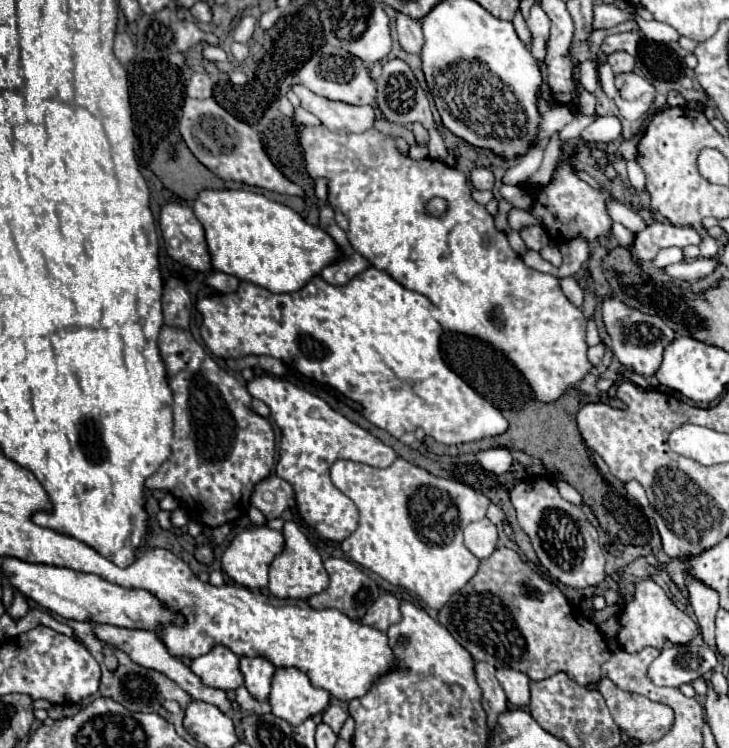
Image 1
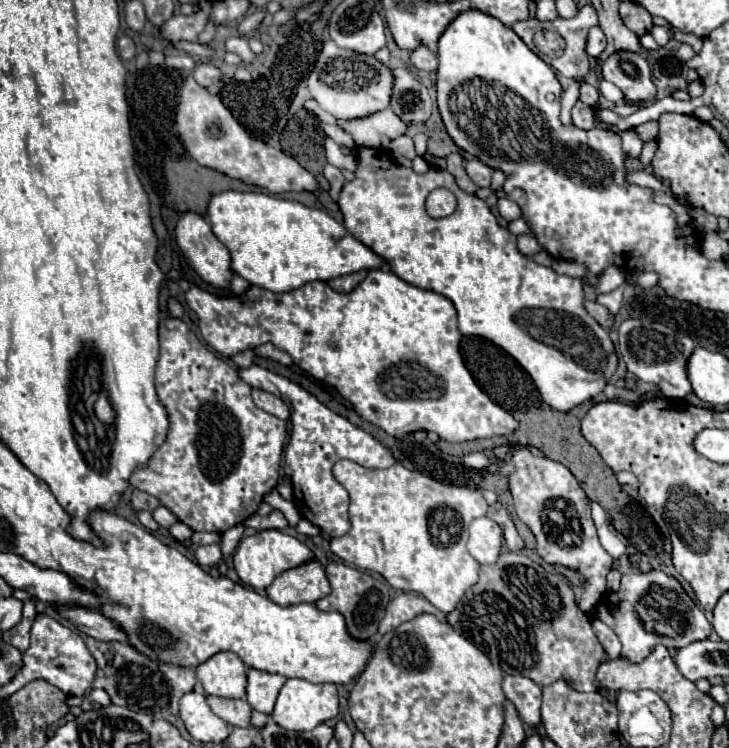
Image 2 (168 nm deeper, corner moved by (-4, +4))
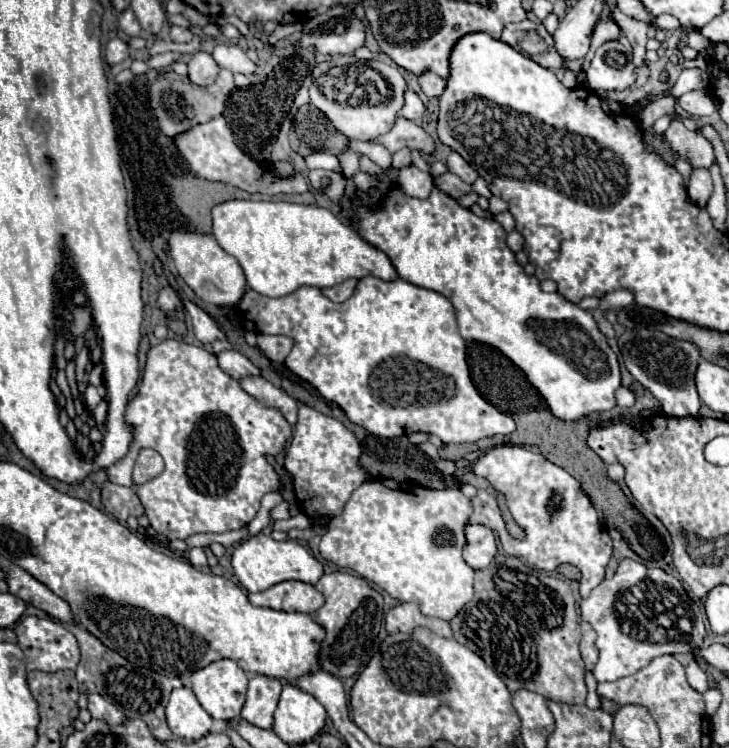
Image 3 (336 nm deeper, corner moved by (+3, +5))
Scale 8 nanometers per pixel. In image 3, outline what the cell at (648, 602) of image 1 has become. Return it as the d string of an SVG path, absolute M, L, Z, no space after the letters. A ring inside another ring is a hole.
M623 558L611 580L603 580L589 598L581 600L581 618L597 632L597 682L613 682L635 674L663 654L687 654L703 644L705 626L701 608L687 596L681 582L661 568L647 568Z

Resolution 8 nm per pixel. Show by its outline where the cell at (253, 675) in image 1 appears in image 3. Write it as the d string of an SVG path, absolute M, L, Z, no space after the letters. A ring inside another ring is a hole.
M253 676L247 688L247 700L243 704L241 716L261 728L273 726L273 712L281 694L281 680L269 676Z

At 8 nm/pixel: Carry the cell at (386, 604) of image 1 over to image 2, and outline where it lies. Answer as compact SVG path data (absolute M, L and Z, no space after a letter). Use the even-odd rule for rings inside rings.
M402 593L396 599L390 601L390 605L386 607L386 617L380 621L380 635L394 631L398 625L418 617L420 613L432 613L436 615L440 621L446 623L446 615L442 611L438 611L434 605L430 605L424 597L416 595L416 593ZM422 603L422 609L420 609Z

